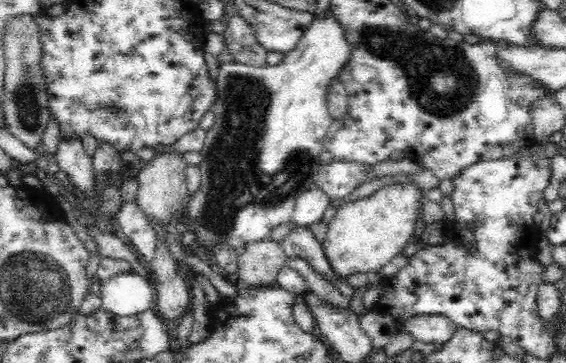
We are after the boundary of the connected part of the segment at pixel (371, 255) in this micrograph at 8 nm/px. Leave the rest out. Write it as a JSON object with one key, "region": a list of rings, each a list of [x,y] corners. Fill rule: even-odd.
{"region":[[[402,182],[385,186],[369,196],[344,203],[339,207],[338,214],[328,223],[328,229],[321,244],[330,267],[334,269],[334,276],[348,278],[352,274],[362,273],[372,278],[384,264],[388,264],[394,256],[401,254],[408,238],[414,233],[416,219],[418,218],[419,190],[414,183]]]}

